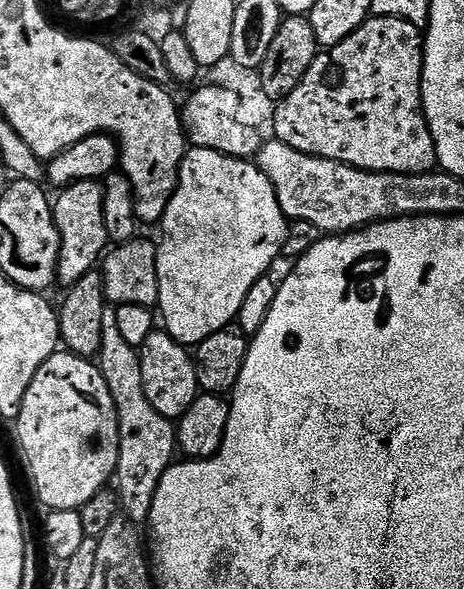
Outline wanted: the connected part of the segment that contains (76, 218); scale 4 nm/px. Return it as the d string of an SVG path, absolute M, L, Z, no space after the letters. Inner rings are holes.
M77 181L65 186L62 193L52 201L54 222L60 239L58 252L57 284L69 287L76 284L84 275L95 272L111 244L108 231L104 227L104 191L102 181Z

